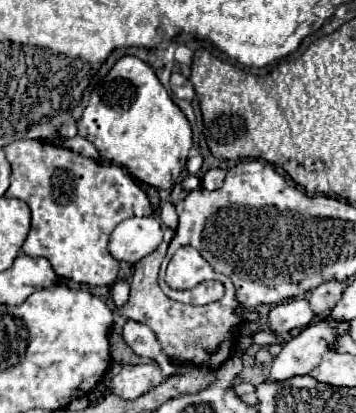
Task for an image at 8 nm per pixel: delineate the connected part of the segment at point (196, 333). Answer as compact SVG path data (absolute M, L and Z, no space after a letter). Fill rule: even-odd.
M162 242L158 246L158 251L146 255L142 261L136 263L134 279L130 283L130 297L128 297L126 305L118 307L116 311L126 319L134 319L134 321L140 321L140 323L148 325L156 333L156 337L160 339L166 355L188 361L188 363L194 363L194 365L216 369L226 361L224 351L232 349L232 347L226 347L226 345L234 337L234 327L242 321L242 317L238 317L234 313L234 309L238 307L234 285L232 285L230 277L222 275L220 283L224 285L224 297L220 301L214 301L214 303L208 303L208 305L202 305L202 307L170 301L160 291L160 287L156 283L158 269L160 269L160 263L162 263L166 252L167 243ZM222 343L224 343L224 347L222 347Z

